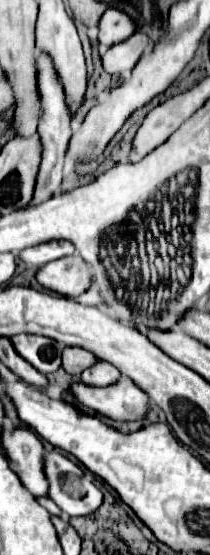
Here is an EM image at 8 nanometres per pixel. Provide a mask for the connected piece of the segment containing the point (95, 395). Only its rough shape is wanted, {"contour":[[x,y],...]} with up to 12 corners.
{"contour":[[132,380],[78,382],[78,402],[116,422],[146,420],[150,398]]}

